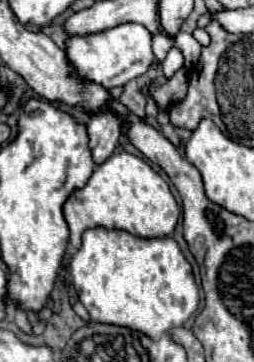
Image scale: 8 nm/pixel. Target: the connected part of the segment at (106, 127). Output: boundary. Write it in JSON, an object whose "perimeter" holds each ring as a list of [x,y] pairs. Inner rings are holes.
{"perimeter":[[[110,108],[88,120],[90,150],[96,164],[102,164],[106,158],[112,156],[118,138],[122,136],[122,126],[126,126],[126,120],[112,112]]]}

